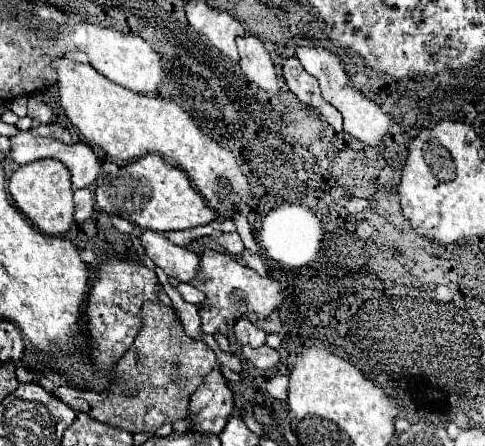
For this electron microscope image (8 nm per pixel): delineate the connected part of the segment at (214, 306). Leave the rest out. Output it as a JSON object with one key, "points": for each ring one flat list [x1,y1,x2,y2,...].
{"points":[[213,250,203,252,201,270,193,286,203,290,207,296,205,306,199,308,203,334,215,334,221,324,233,324,235,320,243,318,247,312,255,312,259,314,259,318,267,318,283,302,281,284,275,278,259,276,255,270,239,264,233,256]]}

